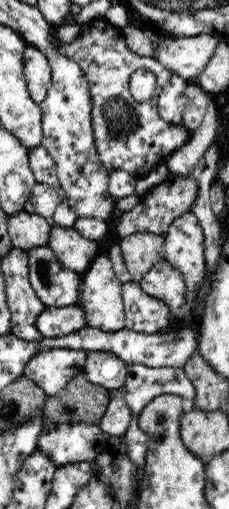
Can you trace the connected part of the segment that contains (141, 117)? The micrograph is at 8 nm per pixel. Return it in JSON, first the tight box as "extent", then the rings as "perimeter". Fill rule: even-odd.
{"extent":[57,21,192,178],"perimeter":[[[102,21],[96,27],[86,27],[72,42],[59,43],[57,51],[78,64],[89,82],[91,123],[100,163],[111,171],[128,171],[134,178],[144,177],[156,166],[166,164],[167,159],[192,136],[192,131],[183,124],[168,124],[156,109],[157,95],[173,72],[154,57],[140,56],[130,50],[122,30],[110,29]],[[142,69],[156,75],[157,85],[154,95],[146,102],[138,103],[130,93],[128,80],[136,70]]]}

